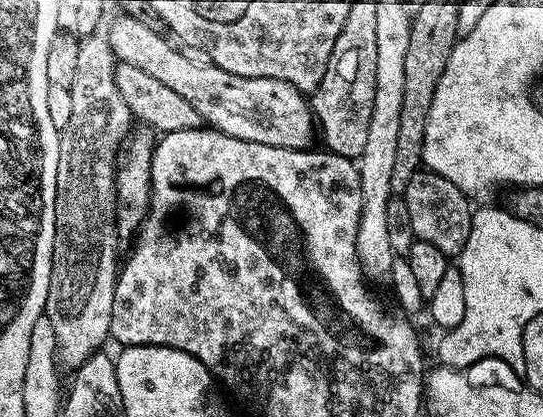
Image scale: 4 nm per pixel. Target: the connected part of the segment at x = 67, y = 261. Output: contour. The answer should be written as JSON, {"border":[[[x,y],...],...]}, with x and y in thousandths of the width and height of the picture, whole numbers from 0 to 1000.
{"border":[[[179,79],[147,94],[147,115],[144,118],[144,185],[136,185],[136,204],[133,206],[134,261],[127,297],[122,300],[118,314],[110,319],[110,365],[107,367],[107,424],[103,427],[103,556],[99,559],[99,607],[96,609],[96,643],[92,645],[92,693],[85,712],[85,731],[81,734],[79,763],[92,770],[92,779],[99,787],[99,813],[103,818],[103,856],[105,863],[120,882],[138,885],[157,871],[168,851],[179,849],[186,839],[184,832],[192,820],[201,820],[203,806],[203,760],[210,741],[210,693],[214,691],[214,664],[217,657],[217,621],[214,631],[214,600],[225,592],[225,580],[215,564],[214,552],[214,424],[217,374],[225,362],[225,336],[245,312],[247,288],[239,271],[239,252],[232,252],[225,223],[217,223],[217,204],[210,194],[210,175],[214,173],[214,139],[199,106],[197,82]]]}

